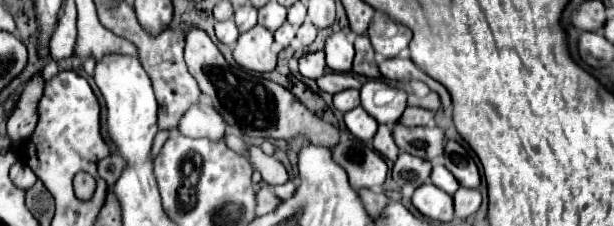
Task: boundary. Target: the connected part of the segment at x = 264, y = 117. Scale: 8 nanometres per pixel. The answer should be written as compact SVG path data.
M189 29L185 33L185 63L189 67L189 73L195 77L195 81L199 83L199 89L203 91L203 95L207 95L213 103L213 107L217 109L217 113L229 123L239 127L247 137L255 137L255 139L291 139L291 137L305 137L309 143L313 145L323 145L323 147L333 147L339 141L339 129L333 127L331 123L325 123L323 119L319 119L315 113L311 113L289 89L285 89L283 85L277 85L269 79L261 79L255 77L247 71L243 71L241 67L231 67L225 57L221 55L221 51L217 49L217 45L209 39L209 35L201 29Z

